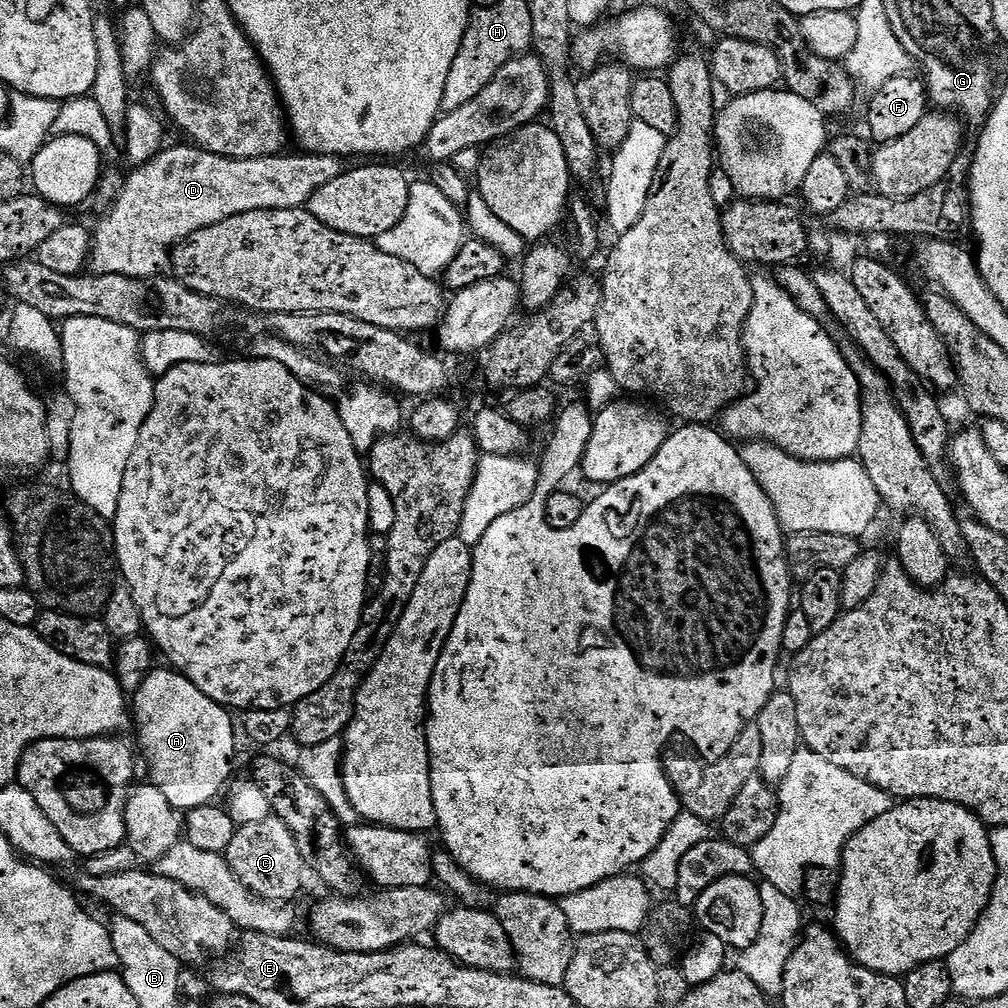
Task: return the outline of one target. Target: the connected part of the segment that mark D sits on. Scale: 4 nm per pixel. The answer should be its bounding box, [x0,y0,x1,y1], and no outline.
[90,146,346,278]

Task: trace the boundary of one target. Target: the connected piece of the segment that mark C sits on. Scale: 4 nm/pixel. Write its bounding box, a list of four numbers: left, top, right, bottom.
[224,817,306,903]

